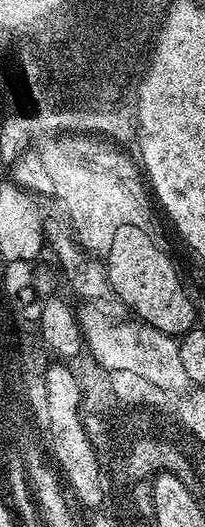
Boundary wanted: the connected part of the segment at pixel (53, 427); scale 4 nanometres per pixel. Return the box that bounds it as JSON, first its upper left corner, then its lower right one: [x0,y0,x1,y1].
[47,363,100,506]

